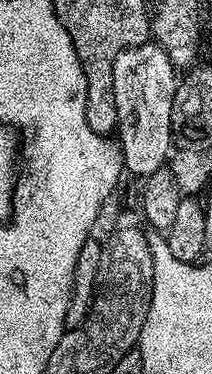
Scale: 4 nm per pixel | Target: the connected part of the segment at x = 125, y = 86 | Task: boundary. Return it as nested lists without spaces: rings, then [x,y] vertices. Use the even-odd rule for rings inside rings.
[[[155,41],[143,42],[140,46],[126,48],[118,52],[118,60],[114,60],[114,104],[116,105],[116,124],[118,127],[118,145],[122,166],[125,171],[139,176],[147,176],[165,169],[173,149],[174,133],[171,126],[171,104],[178,83],[178,70],[173,66],[170,56]]]

